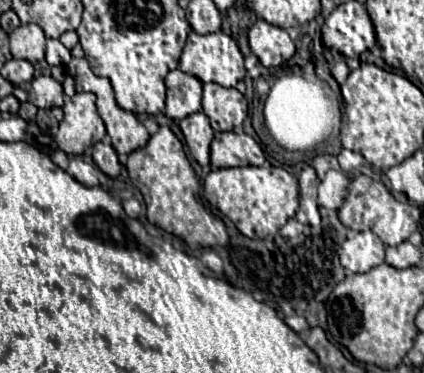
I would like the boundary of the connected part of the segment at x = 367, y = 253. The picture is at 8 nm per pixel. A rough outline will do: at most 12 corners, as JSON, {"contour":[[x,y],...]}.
{"contour":[[372,231],[340,245],[340,263],[366,273],[384,263],[384,243]]}

